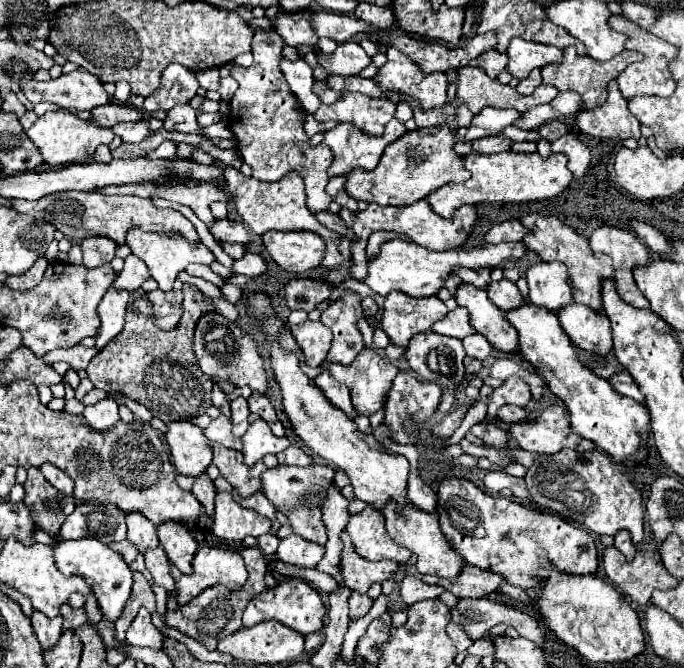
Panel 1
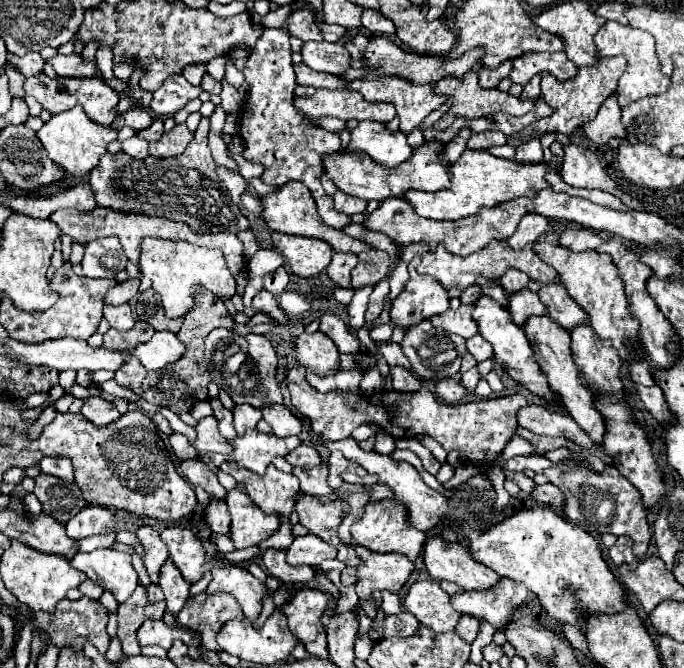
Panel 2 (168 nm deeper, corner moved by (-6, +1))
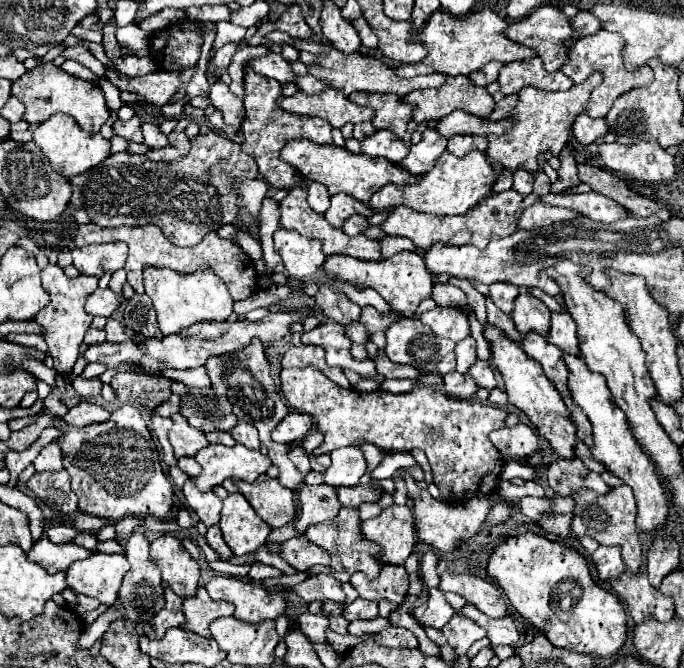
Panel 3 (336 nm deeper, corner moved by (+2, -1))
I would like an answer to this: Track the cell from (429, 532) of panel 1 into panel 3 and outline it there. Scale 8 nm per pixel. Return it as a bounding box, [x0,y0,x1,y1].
[440,572,508,618]

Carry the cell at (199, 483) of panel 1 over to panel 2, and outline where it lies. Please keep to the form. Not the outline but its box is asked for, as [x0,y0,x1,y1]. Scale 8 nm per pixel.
[206,498,230,534]

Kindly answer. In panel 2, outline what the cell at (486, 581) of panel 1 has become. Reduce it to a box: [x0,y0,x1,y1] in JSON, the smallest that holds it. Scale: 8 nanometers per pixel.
[452,578,528,630]

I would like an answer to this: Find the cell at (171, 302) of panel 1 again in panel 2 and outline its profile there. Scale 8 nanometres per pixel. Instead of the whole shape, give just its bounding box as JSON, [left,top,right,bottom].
[132,288,184,332]

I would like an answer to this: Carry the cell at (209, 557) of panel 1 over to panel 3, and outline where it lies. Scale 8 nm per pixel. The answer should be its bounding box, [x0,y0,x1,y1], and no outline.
[206,576,286,624]

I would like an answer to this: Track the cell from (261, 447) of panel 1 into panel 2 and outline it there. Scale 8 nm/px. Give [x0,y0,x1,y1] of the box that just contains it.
[230,428,302,474]

